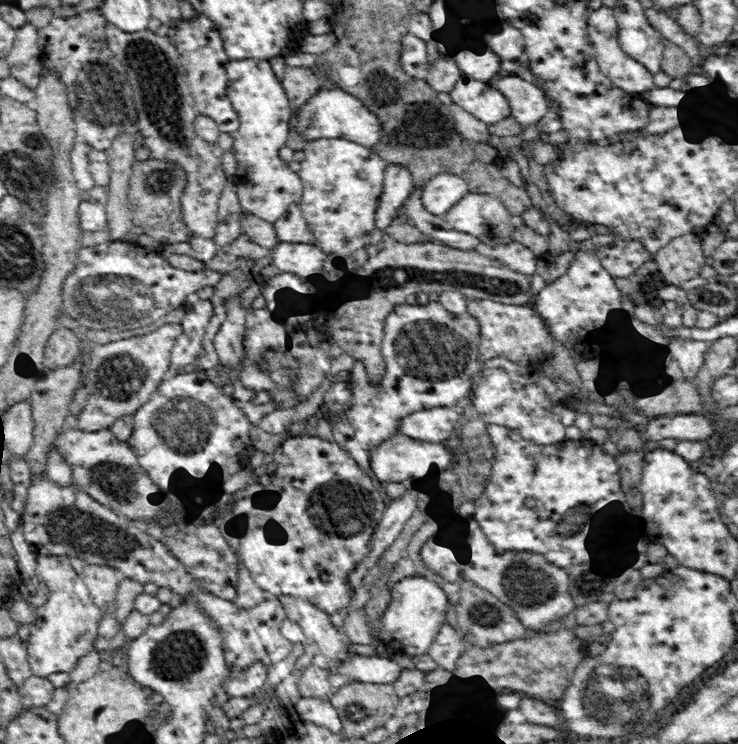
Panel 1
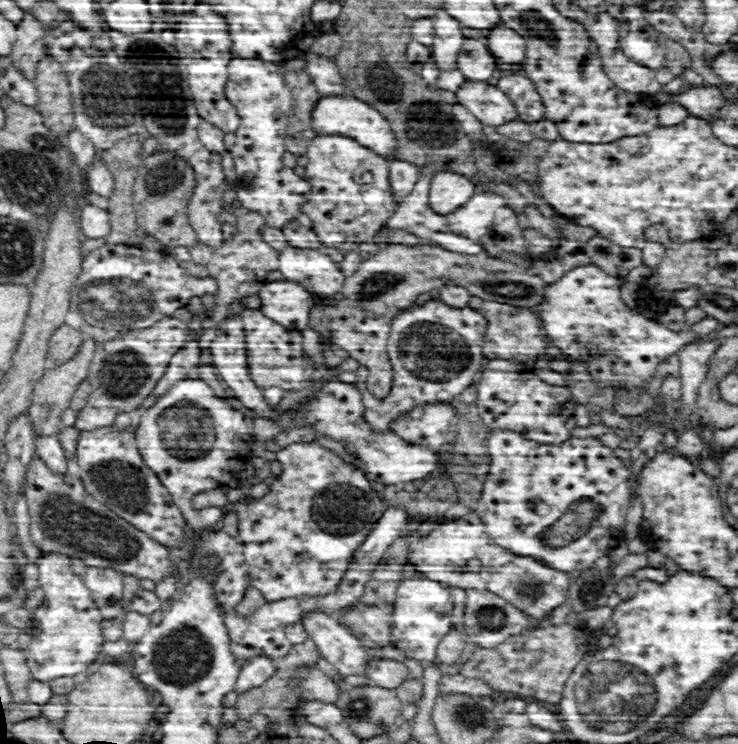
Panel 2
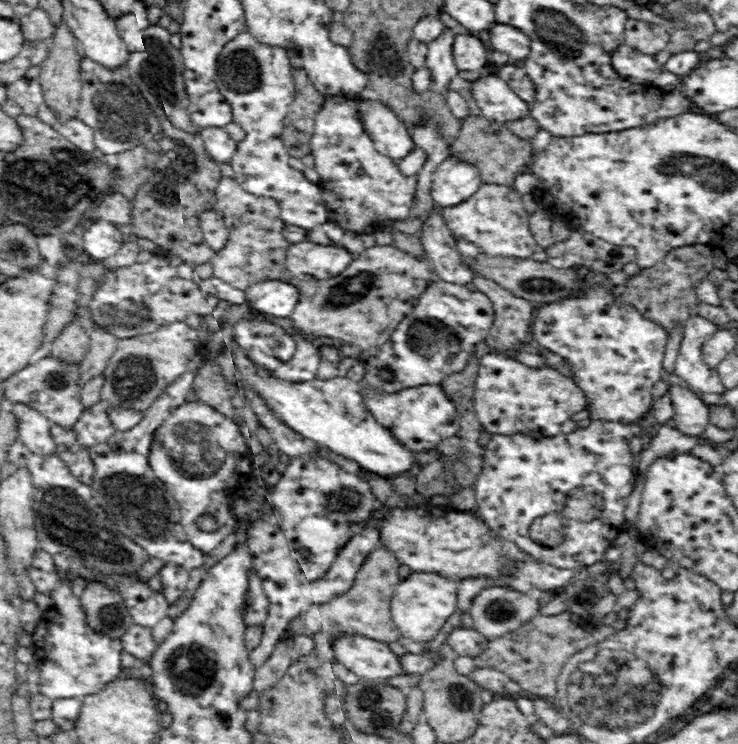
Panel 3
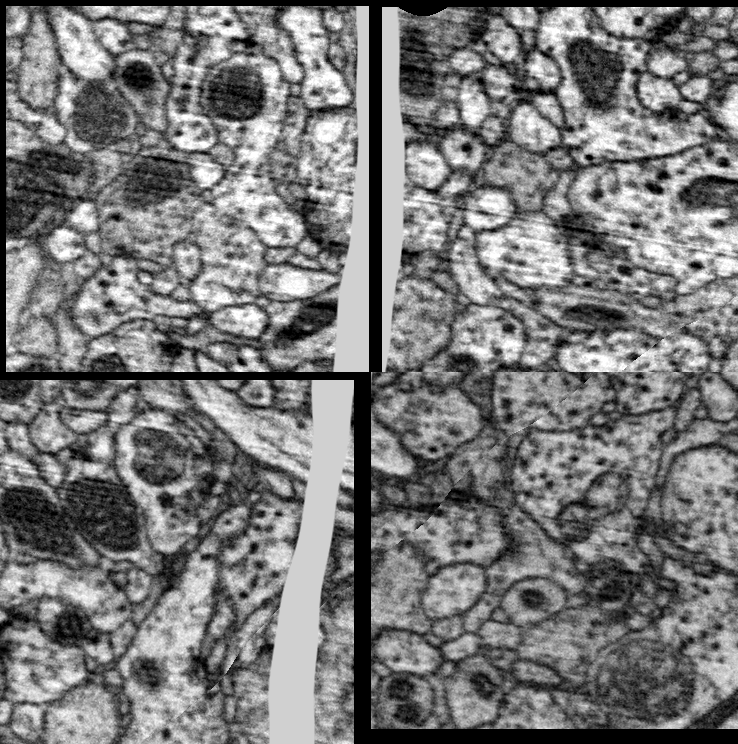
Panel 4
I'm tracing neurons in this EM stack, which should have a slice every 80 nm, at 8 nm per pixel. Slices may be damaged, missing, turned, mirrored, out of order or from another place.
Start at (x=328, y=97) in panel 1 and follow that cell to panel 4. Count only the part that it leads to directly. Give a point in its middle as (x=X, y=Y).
(x=425, y=164)

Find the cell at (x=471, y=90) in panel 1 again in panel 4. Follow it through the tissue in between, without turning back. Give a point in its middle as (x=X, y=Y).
(x=532, y=131)

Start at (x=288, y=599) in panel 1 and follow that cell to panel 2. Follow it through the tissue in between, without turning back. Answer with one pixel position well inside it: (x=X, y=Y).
(x=335, y=642)

